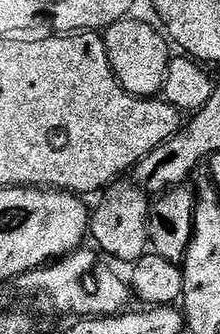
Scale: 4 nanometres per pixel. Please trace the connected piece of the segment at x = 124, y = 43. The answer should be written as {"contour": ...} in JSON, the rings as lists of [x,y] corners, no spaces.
{"contour":[[[135,19],[118,20],[113,26],[105,29],[102,38],[107,47],[111,69],[119,79],[120,86],[134,96],[155,98],[163,91],[167,63],[171,60],[173,52],[172,49],[167,49],[168,37],[154,23],[146,24],[143,20]]]}

